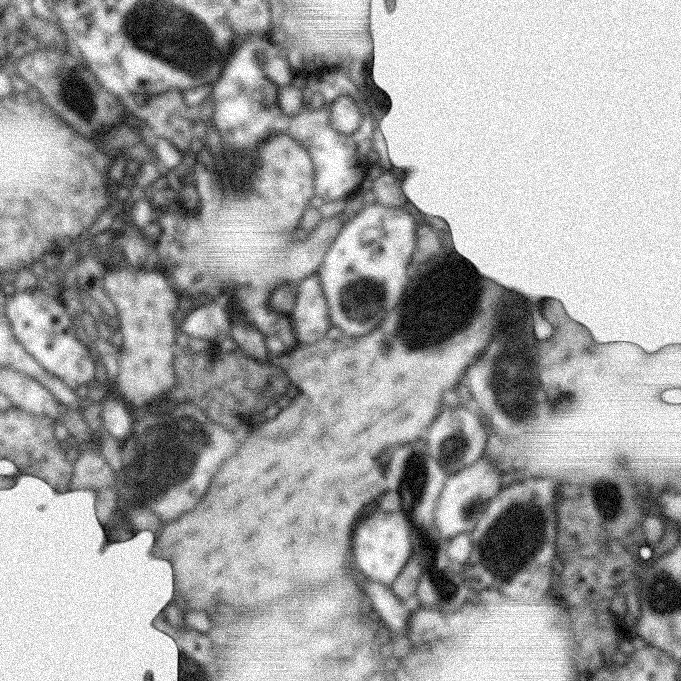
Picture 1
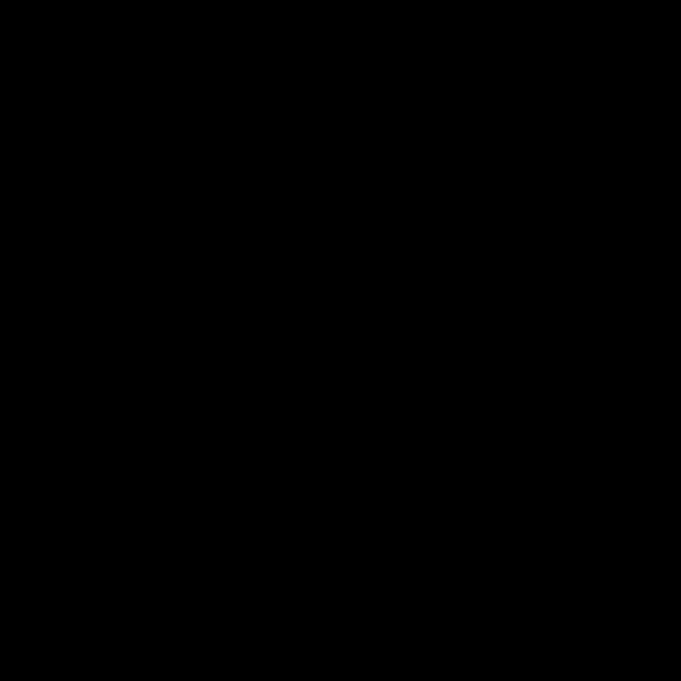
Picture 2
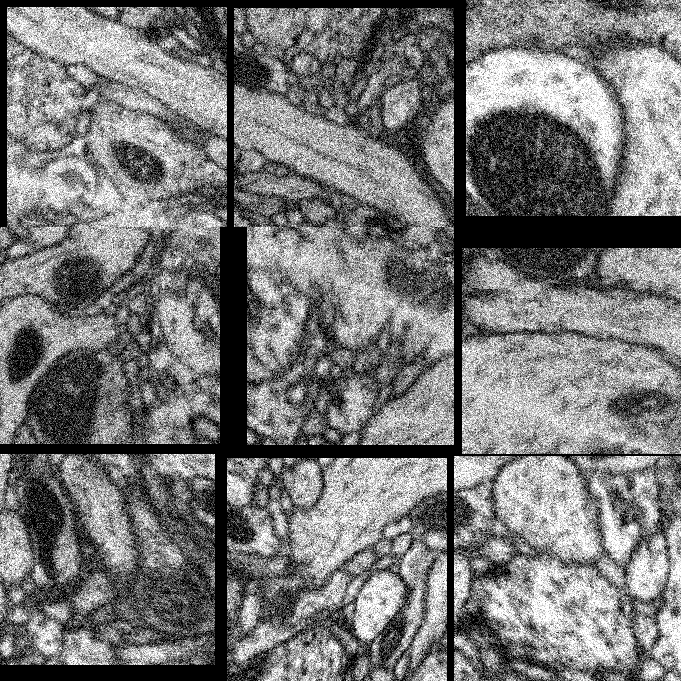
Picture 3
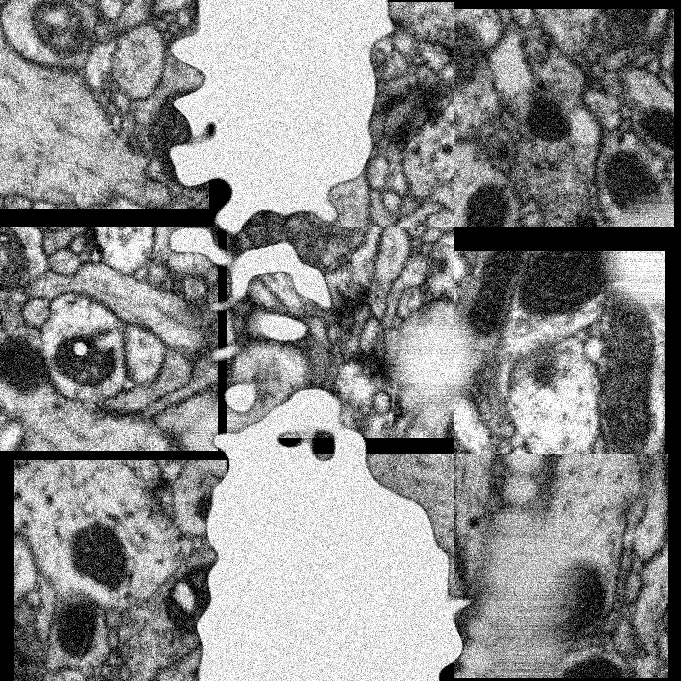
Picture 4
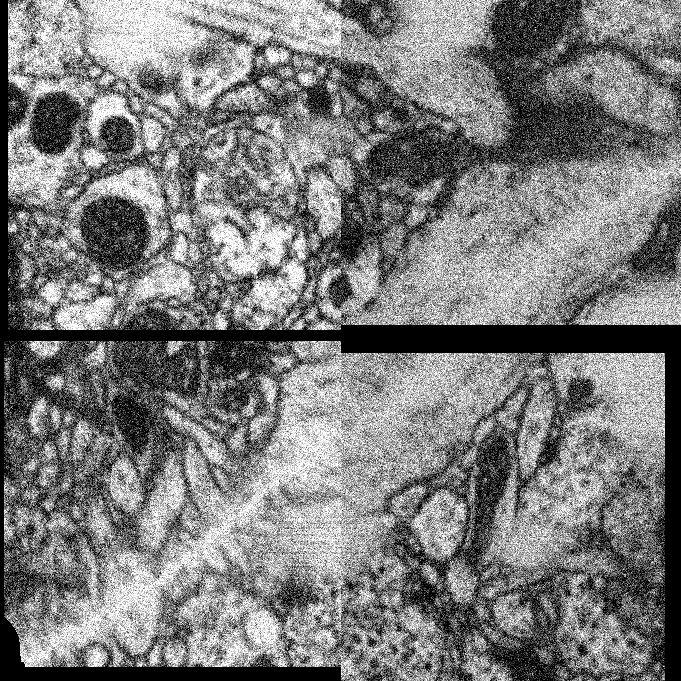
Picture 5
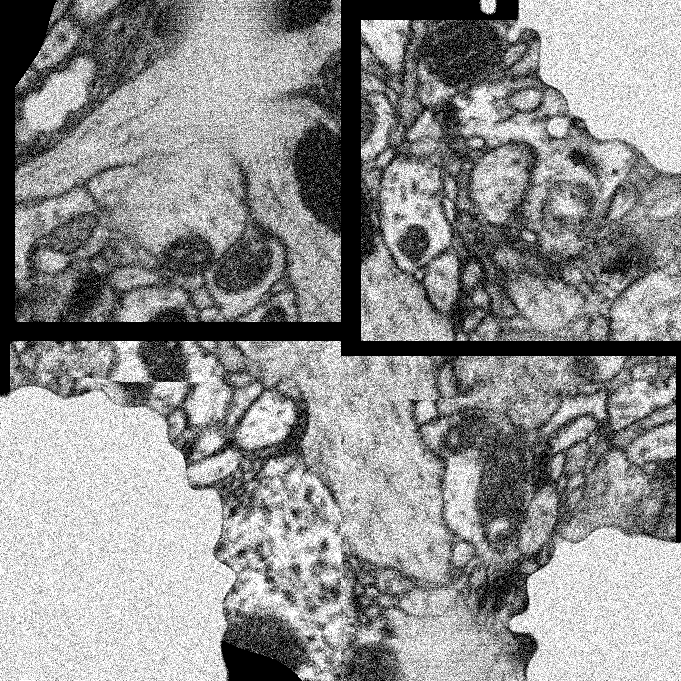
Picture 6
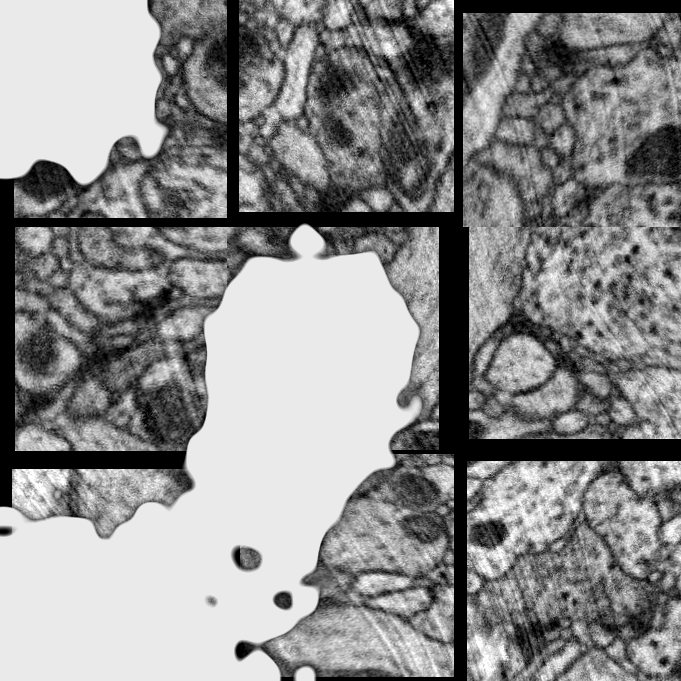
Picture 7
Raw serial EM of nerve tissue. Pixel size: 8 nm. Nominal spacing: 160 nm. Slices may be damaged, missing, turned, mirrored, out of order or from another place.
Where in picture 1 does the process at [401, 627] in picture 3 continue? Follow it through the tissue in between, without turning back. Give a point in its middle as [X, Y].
[457, 440]

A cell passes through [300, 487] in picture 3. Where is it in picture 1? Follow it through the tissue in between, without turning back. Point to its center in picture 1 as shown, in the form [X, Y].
[310, 317]

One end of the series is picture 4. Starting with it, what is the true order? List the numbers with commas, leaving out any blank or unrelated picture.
4, 1, 6, 7, 5, 3

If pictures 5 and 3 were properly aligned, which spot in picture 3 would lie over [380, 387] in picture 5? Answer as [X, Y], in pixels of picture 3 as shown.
[359, 476]

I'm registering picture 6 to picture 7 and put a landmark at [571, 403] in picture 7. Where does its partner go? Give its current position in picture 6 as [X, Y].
[188, 450]

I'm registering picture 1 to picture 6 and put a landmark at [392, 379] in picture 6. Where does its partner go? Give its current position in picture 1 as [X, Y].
[316, 444]

